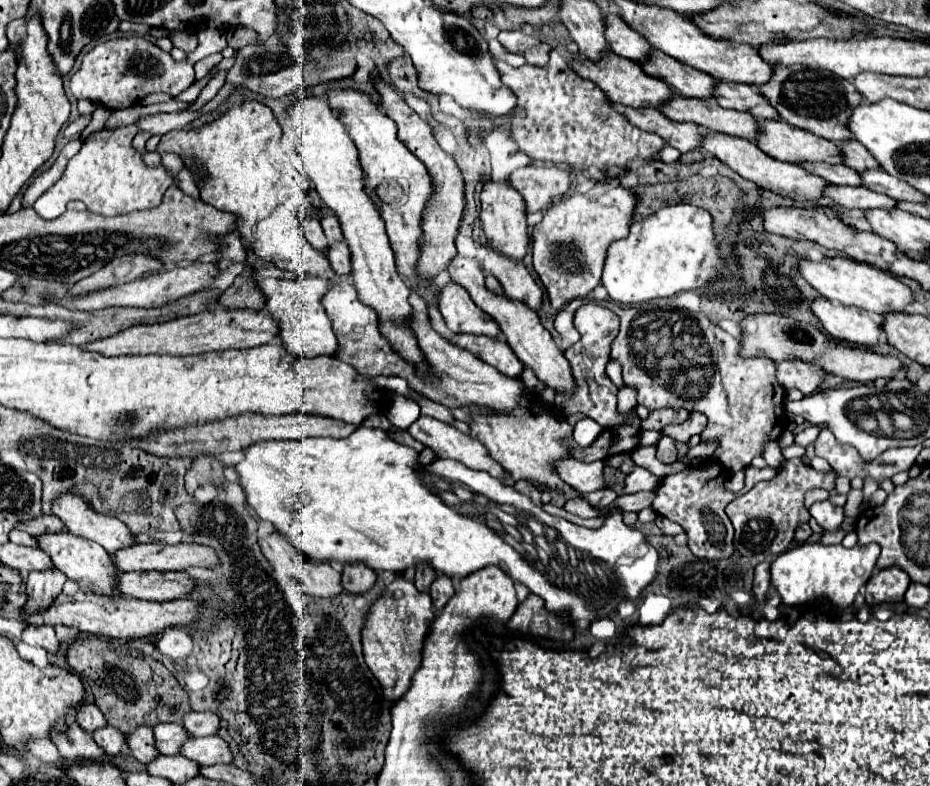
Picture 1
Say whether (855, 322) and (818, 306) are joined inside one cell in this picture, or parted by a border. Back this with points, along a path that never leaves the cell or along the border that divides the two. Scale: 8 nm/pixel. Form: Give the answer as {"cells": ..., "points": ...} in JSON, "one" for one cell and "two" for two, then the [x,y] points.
{"cells":"one","points":[[837,322]]}

